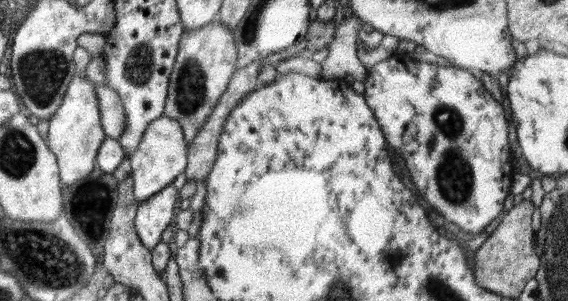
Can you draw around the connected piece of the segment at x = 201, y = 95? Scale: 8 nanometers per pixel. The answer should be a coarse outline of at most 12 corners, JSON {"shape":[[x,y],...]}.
{"shape":[[218,19],[186,30],[164,117],[191,142],[235,74]]}

